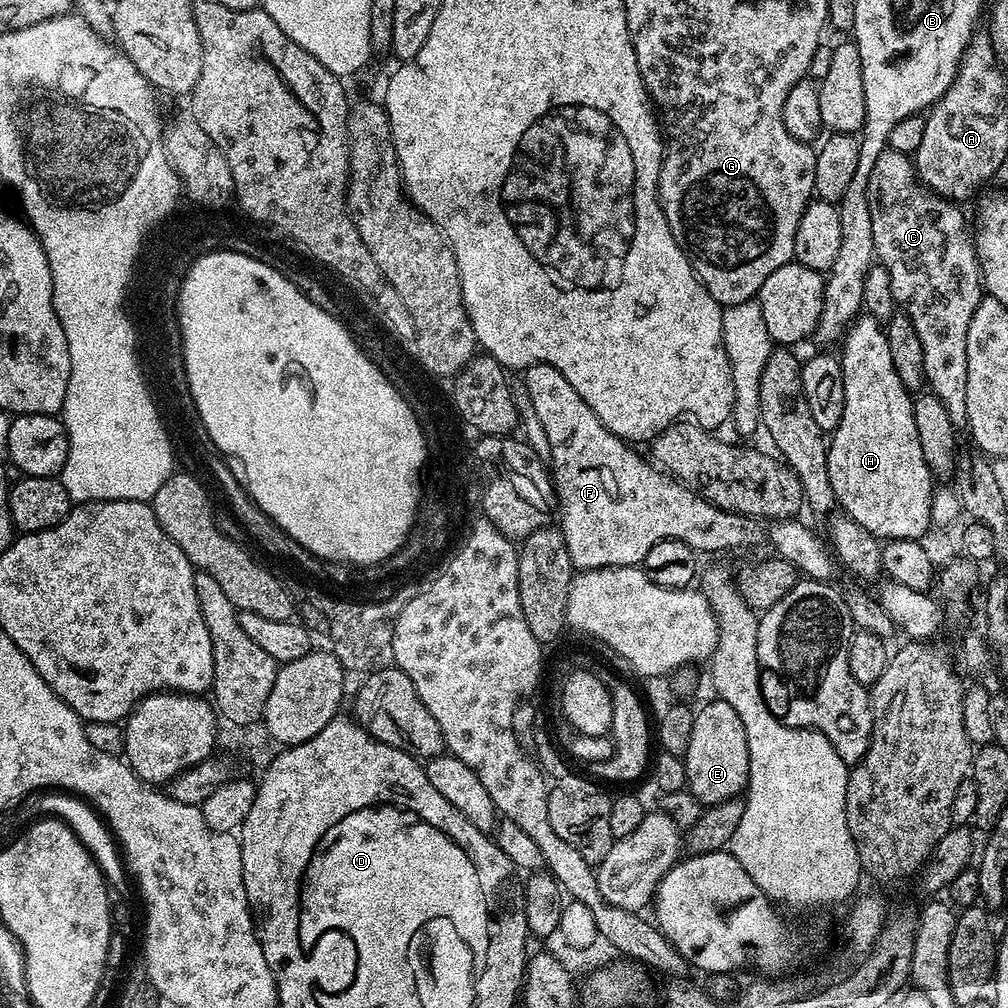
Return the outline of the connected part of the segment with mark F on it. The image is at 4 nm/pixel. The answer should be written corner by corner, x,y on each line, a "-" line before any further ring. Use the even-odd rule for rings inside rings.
529,363
523,369
522,377
534,411
542,422
542,430
550,442
550,475
552,487
556,490
558,527
566,538
566,550
570,550
573,569
589,572
595,568
635,568
643,565
646,554
650,554
650,546
663,540
677,540
698,554
732,552
735,548
752,548
763,542
765,525
757,517
724,512
706,502
697,492
657,467
651,459
643,460
632,449
635,447
606,430
598,414
578,398
578,390
574,390
554,366

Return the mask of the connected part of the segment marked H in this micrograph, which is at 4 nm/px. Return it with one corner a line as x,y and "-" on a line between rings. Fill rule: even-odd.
861,314
853,320
842,341
844,349
838,352
842,366
842,378
846,390
846,402
842,410
842,422
828,440
828,469
830,486
834,486
836,503
843,515
854,518
858,526
870,530
881,542
890,540
920,540
933,527
932,498
934,477
922,458
922,446
918,443
918,430
914,427
913,397
902,386
898,370
890,359
890,346
885,325
873,316

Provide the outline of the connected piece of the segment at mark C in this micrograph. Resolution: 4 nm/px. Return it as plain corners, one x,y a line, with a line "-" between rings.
886,150
874,162
874,170
870,170
870,182
868,183
868,201
870,202
870,222
874,226
874,250
876,260
890,274
890,290
896,299
899,311
905,312
918,330
918,338
922,342
922,354
924,355
924,374
927,387
938,398
942,398
942,406
950,413
950,422
958,430
967,429
966,418
966,330
970,330
970,318
974,318
974,310
978,310
978,302
982,298
982,277
980,274
980,259
976,257
976,245
970,228
964,225
964,216
959,212
957,205
951,200
944,200
938,193
925,188
916,174
916,166
913,157
906,152
894,152

